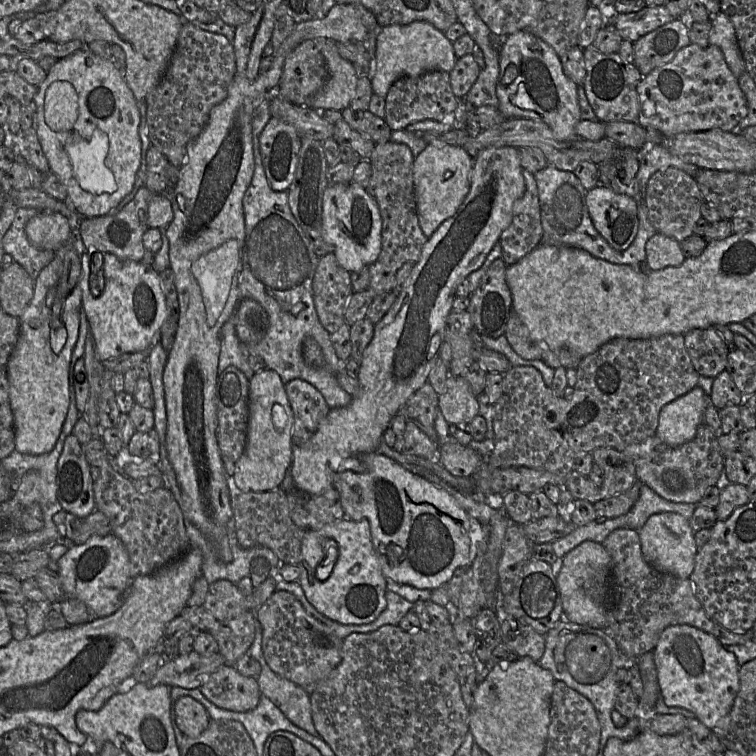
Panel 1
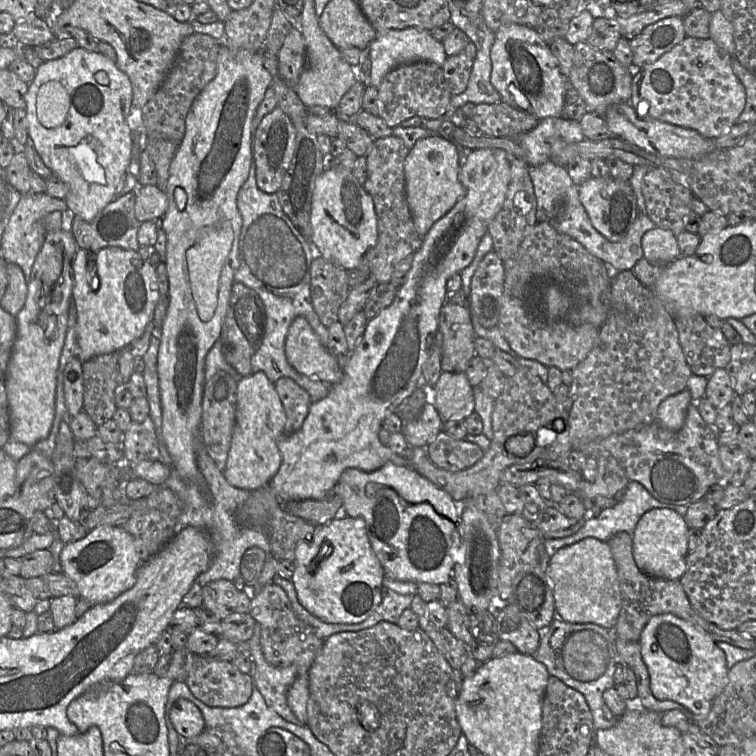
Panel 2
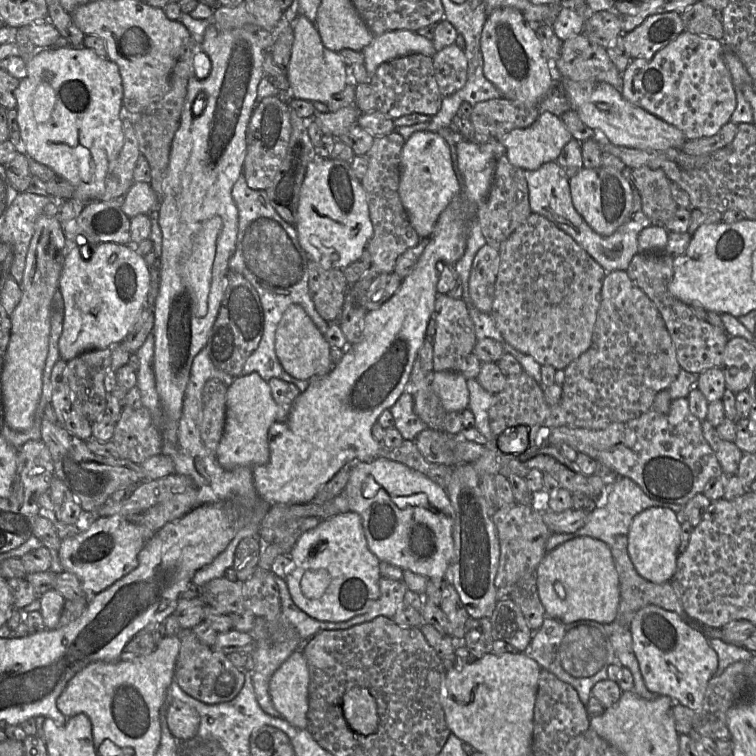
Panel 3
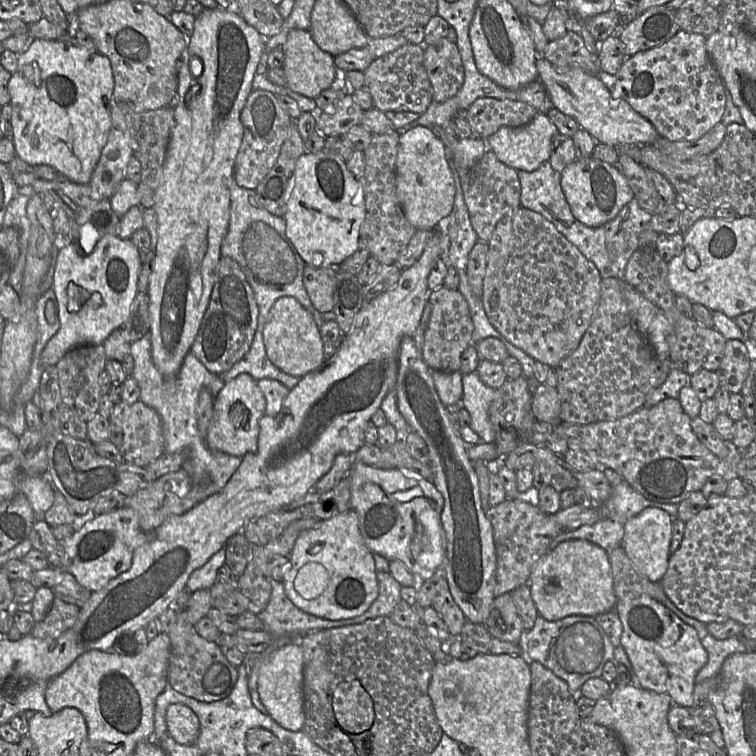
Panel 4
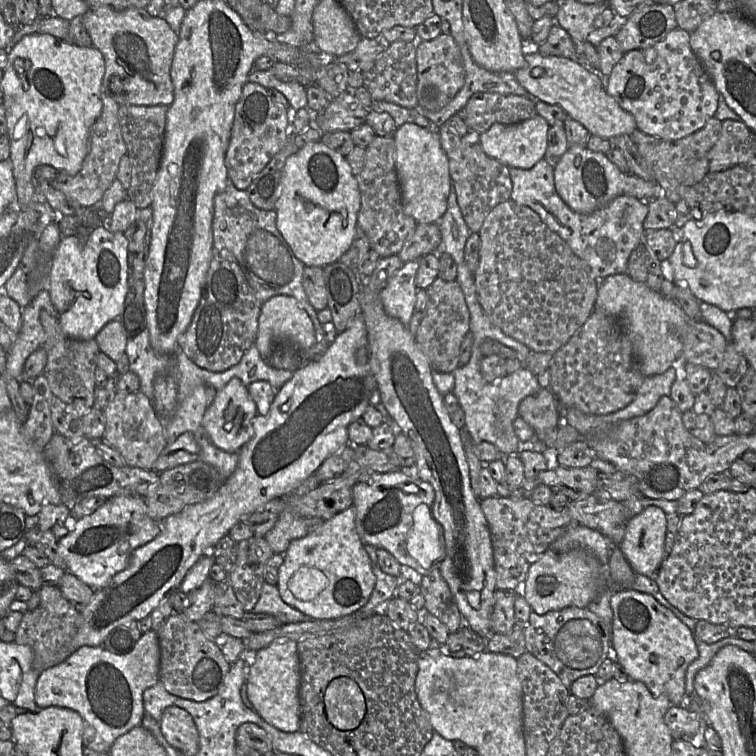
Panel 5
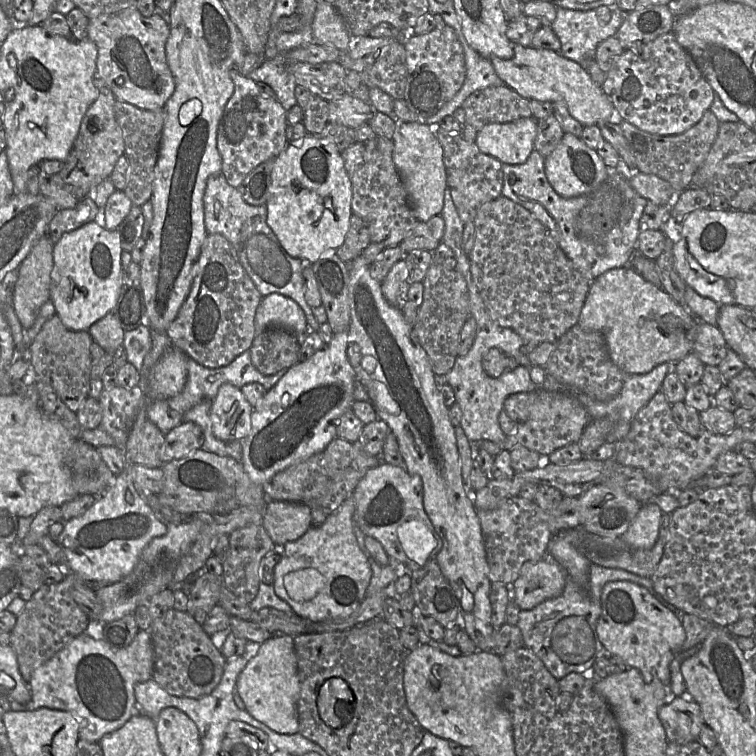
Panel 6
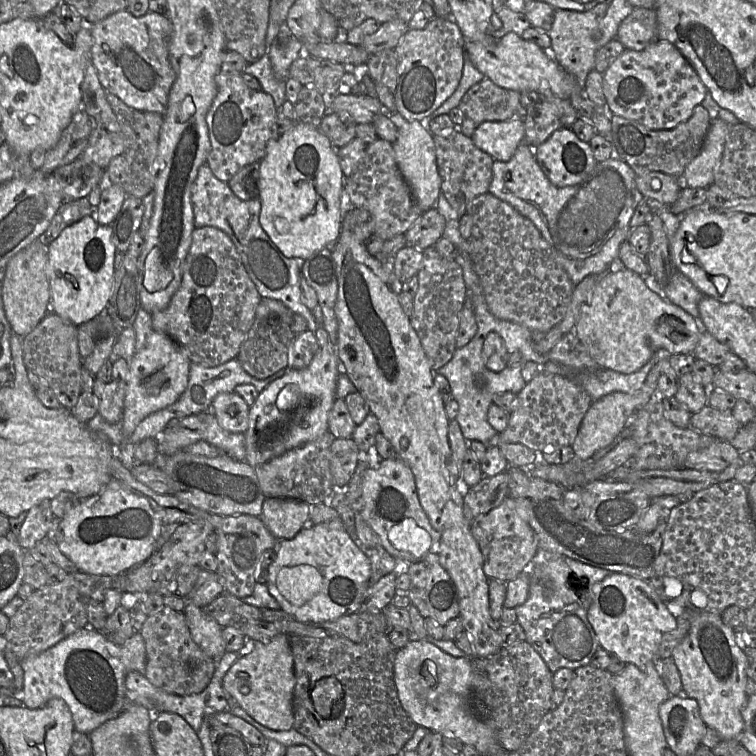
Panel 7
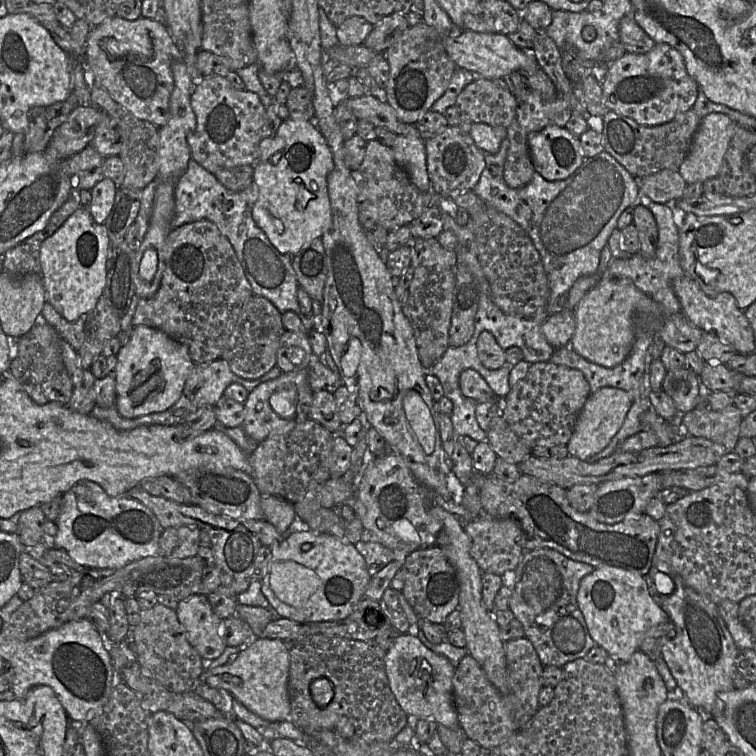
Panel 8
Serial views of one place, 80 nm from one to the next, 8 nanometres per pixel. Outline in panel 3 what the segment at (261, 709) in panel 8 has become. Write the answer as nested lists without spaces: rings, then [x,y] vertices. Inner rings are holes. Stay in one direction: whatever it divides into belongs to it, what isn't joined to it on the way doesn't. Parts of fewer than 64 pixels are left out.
[[[300,650],[294,651],[275,671],[269,683],[269,694],[275,709],[290,725],[306,729],[308,711],[309,672],[305,656]]]

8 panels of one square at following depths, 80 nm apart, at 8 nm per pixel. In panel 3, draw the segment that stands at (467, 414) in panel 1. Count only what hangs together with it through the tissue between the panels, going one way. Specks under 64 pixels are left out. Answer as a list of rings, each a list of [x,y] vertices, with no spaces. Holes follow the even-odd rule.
[[[434,371],[431,374],[431,385],[446,413],[461,413],[468,408],[467,379],[462,373]]]

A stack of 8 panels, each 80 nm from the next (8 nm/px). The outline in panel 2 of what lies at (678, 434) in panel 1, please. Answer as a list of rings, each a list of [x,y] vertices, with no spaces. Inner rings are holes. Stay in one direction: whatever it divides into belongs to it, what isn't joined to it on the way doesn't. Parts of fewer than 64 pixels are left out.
[[[687,389],[667,397],[658,406],[656,423],[670,431],[680,430],[691,403],[691,395]]]

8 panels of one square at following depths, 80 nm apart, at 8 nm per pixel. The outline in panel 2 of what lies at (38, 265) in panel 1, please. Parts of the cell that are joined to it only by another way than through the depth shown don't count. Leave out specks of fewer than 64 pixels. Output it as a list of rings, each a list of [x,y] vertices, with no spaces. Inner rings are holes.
[[[31,192],[22,195],[14,209],[2,236],[1,259],[5,263],[16,264],[21,267],[27,282],[31,278],[33,264],[45,240],[47,232],[44,226],[45,217],[51,212],[63,212],[67,209],[65,199],[54,198],[46,193]]]

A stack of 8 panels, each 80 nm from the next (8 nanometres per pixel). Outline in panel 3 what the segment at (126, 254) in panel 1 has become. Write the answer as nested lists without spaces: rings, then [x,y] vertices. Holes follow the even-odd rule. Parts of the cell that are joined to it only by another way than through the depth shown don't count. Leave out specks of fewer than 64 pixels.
[[[124,197],[89,202],[78,216],[64,224],[65,237],[92,251],[101,243],[132,245],[130,218],[123,211]]]

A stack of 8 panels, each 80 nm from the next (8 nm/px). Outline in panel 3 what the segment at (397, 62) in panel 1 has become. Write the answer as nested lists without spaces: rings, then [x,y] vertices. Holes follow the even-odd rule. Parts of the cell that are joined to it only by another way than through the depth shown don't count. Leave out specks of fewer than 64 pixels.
[[[393,30],[374,36],[364,48],[364,63],[369,81],[377,67],[388,60],[410,53],[432,57],[436,49],[432,41],[411,30]]]

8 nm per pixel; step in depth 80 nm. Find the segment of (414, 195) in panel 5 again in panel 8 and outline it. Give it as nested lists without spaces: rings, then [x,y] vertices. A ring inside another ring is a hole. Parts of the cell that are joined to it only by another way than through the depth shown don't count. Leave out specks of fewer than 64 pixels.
[[[405,124],[403,134],[396,137],[393,151],[397,163],[407,172],[414,185],[421,192],[430,192],[425,140],[414,125]]]

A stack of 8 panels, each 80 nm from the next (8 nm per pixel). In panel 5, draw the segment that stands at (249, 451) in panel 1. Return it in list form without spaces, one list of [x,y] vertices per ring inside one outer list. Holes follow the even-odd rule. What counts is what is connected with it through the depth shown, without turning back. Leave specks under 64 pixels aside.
[[[232,378],[219,391],[203,417],[203,426],[211,441],[227,452],[239,452],[254,435],[253,420],[258,415],[257,407],[247,386],[240,379]]]

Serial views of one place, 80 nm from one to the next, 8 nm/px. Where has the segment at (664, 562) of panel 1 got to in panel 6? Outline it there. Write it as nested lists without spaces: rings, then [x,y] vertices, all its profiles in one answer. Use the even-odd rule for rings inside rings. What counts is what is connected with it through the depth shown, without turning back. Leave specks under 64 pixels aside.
[[[645,504],[630,523],[624,541],[633,549],[650,549],[659,536],[663,512],[656,504]]]

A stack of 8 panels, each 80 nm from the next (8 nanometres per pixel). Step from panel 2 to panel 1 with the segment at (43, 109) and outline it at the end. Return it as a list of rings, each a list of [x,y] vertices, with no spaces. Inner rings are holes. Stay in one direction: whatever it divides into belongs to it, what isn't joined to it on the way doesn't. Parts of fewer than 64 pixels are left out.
[[[55,81],[46,90],[44,118],[47,126],[56,132],[69,130],[78,118],[76,91],[67,81]]]

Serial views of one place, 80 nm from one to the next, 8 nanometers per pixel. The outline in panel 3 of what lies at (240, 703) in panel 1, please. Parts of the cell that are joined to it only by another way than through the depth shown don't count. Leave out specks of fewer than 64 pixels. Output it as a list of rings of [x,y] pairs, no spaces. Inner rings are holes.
[[[182,629],[177,637],[180,649],[175,663],[174,681],[193,698],[206,704],[219,704],[233,700],[241,691],[245,675],[236,668],[227,655],[200,642],[192,629]]]

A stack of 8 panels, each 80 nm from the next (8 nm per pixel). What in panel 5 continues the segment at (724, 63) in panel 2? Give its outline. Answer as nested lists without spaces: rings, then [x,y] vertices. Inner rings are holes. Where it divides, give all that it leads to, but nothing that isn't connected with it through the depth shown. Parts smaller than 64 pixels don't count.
[[[682,28],[673,29],[653,46],[624,53],[608,76],[605,91],[626,112],[630,113],[640,131],[664,139],[678,140],[703,128],[718,108],[719,92],[690,46],[691,33]]]

